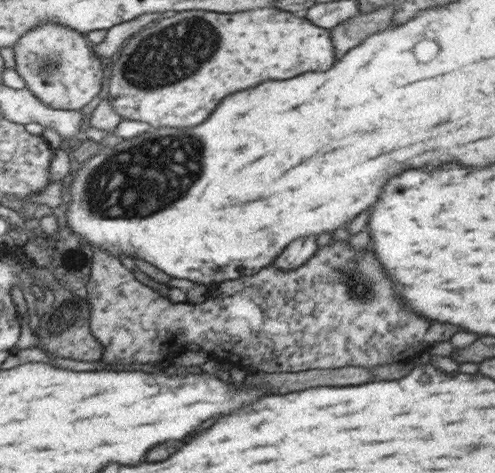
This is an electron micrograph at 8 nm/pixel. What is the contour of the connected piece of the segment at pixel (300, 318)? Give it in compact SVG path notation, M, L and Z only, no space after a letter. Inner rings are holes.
M331 240L328 245L318 247L312 258L298 269L284 271L268 266L252 276L216 283L216 288L210 288L213 304L208 301L174 304L138 281L118 257L98 245L91 244L91 249L91 273L85 298L92 305L90 330L103 346L102 362L110 362L112 366L122 362L150 362L168 352L183 350L186 342L196 343L208 353L225 349L230 352L225 363L267 373L378 366L420 354L422 346L450 340L460 330L454 324L424 320L406 310L396 298L392 280L376 254L372 250L358 252L347 240ZM374 322L382 322L382 330ZM136 338L148 344L148 354L126 348L126 340L136 344Z

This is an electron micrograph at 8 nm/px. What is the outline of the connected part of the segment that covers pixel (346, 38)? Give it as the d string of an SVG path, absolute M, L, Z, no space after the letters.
M382 5L370 13L360 13L331 28L336 61L358 46L366 37L384 30L392 24L392 6Z

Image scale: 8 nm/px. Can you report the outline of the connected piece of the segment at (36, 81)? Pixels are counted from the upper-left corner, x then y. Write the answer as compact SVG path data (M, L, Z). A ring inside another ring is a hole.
M42 23L14 43L15 71L25 80L26 87L40 101L55 109L82 110L82 106L64 106L64 104L88 104L102 90L102 62L96 58L84 34L60 25L60 23Z

